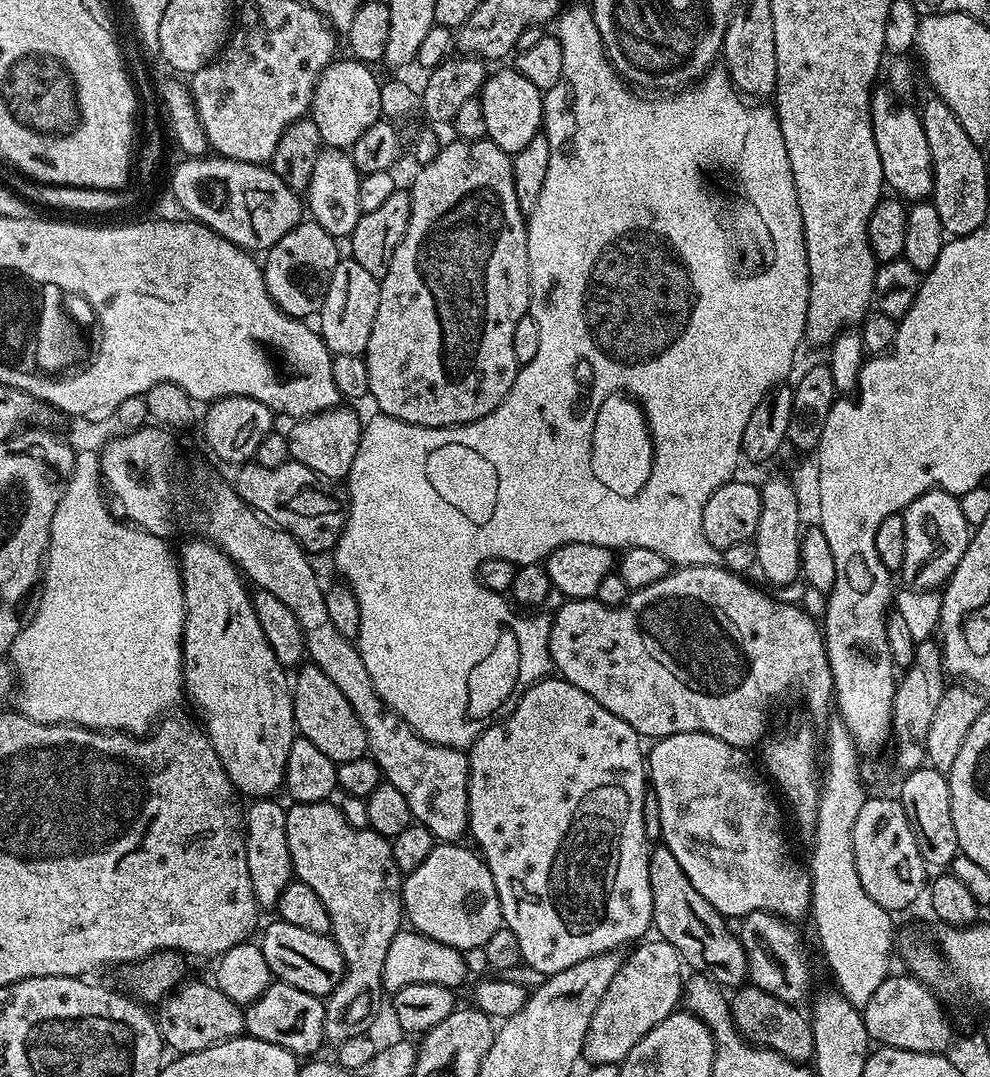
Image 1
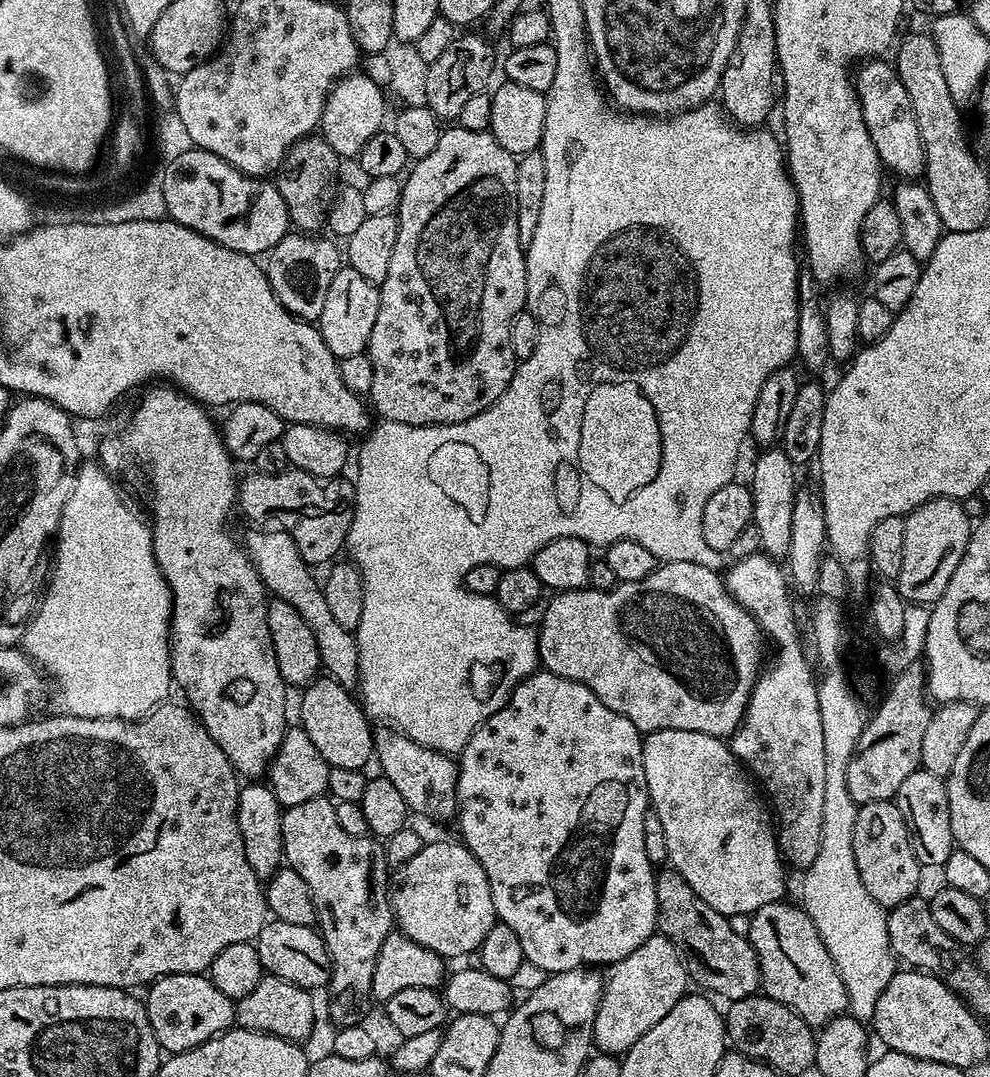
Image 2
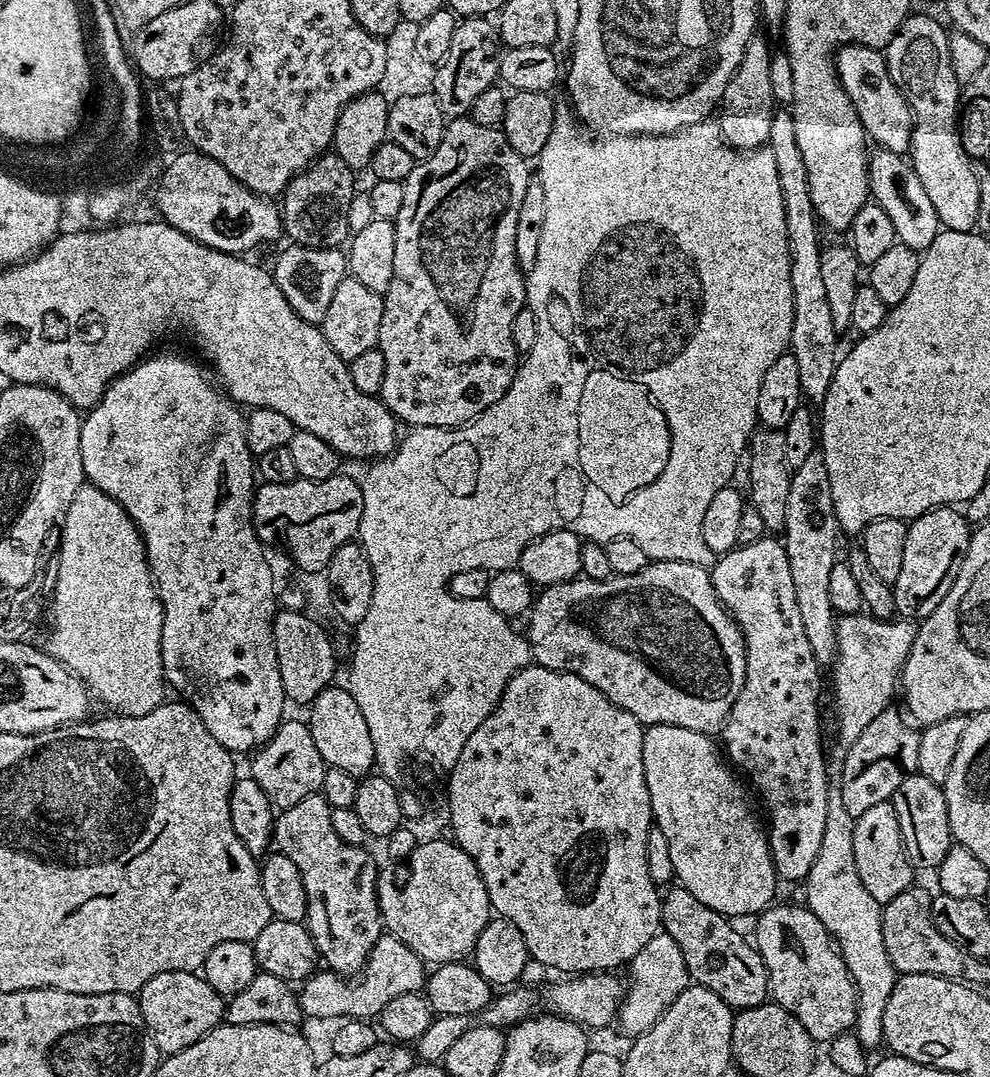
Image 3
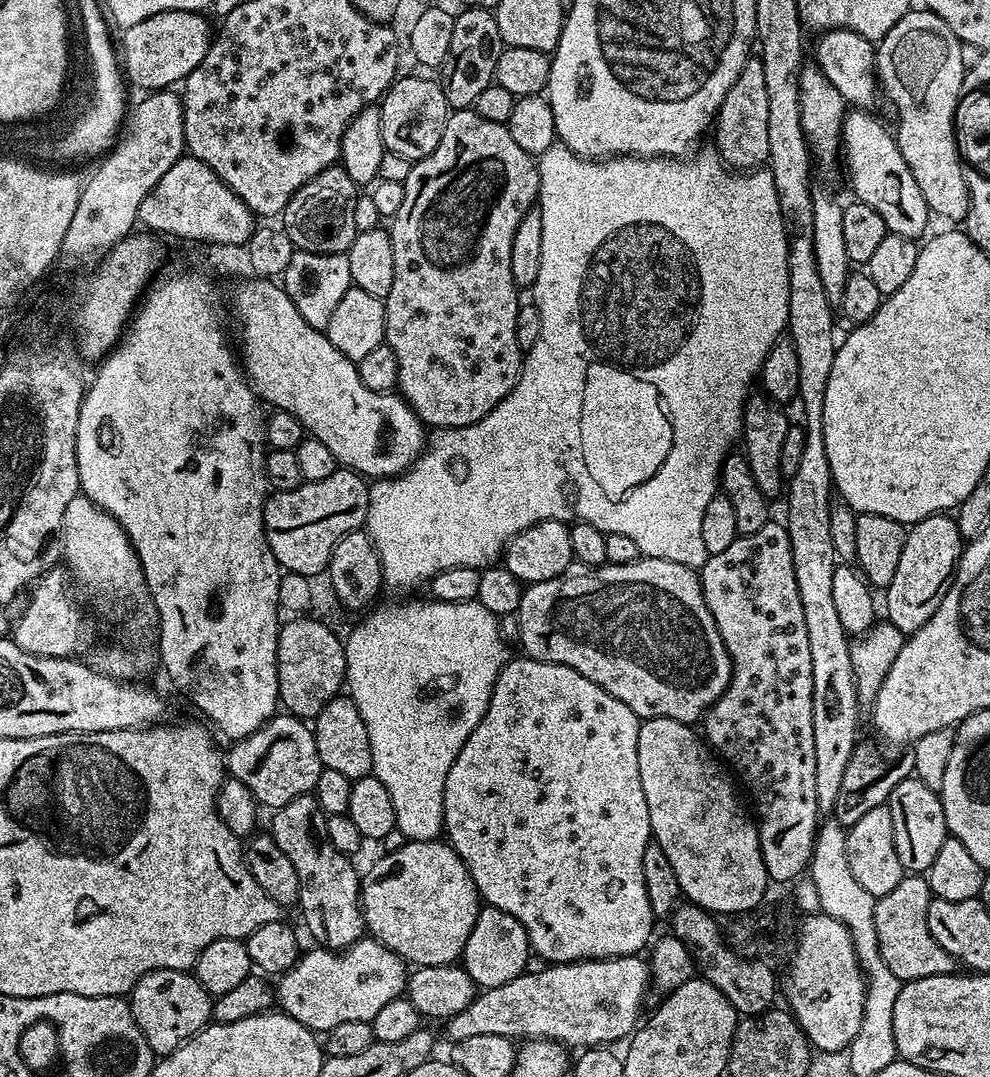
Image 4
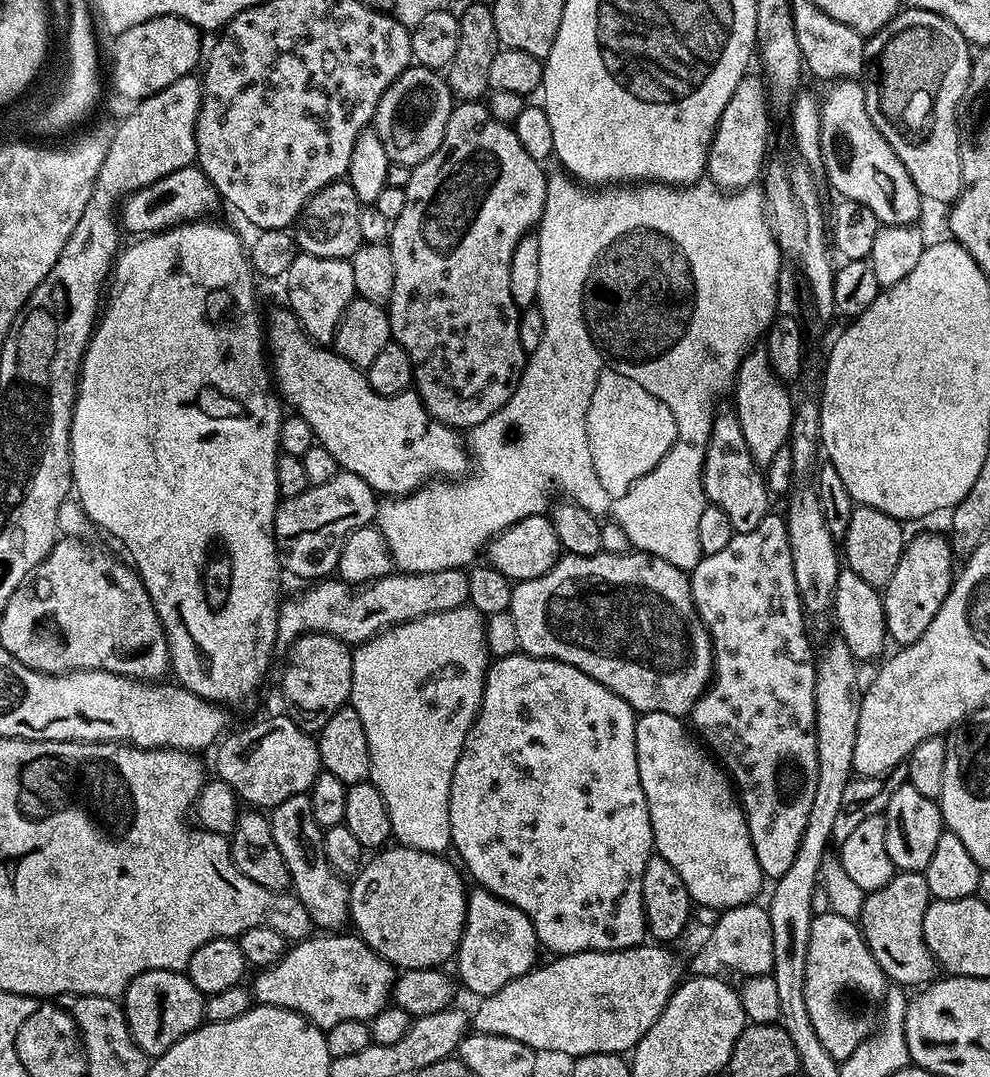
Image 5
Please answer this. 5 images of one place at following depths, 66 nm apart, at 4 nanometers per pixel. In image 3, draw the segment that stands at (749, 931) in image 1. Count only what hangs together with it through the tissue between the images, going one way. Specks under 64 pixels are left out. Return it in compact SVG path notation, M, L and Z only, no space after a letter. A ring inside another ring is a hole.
M773 903L755 920L754 947L766 966L771 999L794 1014L816 1042L845 1035L856 1022L856 987L826 926L803 903Z

